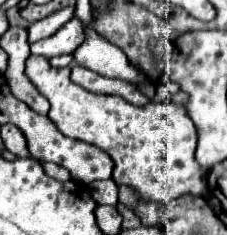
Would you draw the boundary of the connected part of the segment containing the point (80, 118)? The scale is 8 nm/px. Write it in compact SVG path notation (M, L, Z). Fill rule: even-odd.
M30 56L26 60L26 76L50 100L50 118L62 134L96 144L112 156L112 180L118 186L130 186L146 202L168 202L182 194L208 194L207 176L194 162L198 132L182 106L148 102L140 108L120 96L92 94L70 80L68 66L52 68L42 56Z

